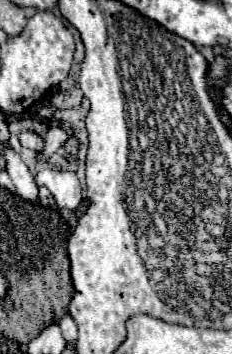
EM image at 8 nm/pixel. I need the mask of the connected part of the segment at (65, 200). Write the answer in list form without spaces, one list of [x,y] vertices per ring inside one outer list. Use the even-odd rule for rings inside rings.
[[[41,170],[37,176],[37,186],[47,186],[59,208],[77,210],[81,204],[81,186],[75,172],[69,170]]]

